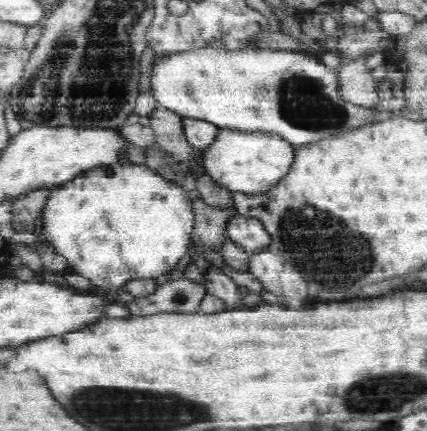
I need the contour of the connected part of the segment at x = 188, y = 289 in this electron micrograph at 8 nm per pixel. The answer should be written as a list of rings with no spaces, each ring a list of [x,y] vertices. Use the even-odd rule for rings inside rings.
[[[165,277],[158,280],[155,290],[147,296],[135,297],[125,305],[130,309],[130,314],[135,316],[145,316],[147,314],[157,314],[162,312],[198,312],[203,297],[207,294],[206,286],[199,282],[194,282],[189,278]]]

